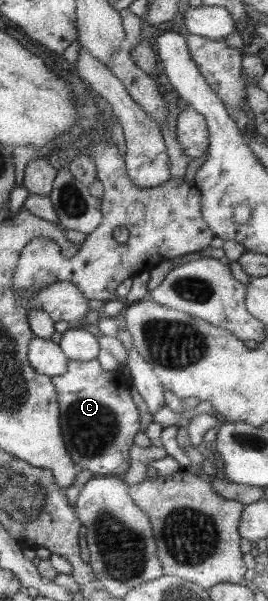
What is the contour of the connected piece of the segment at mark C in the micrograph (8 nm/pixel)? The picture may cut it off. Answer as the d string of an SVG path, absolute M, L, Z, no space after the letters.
M94 358L90 361L69 360L66 371L51 378L56 387L65 448L73 462L93 476L124 478L128 467L128 445L132 443L134 433L140 429L138 409L129 392L124 390L118 393L120 387L127 387L127 384L116 385L119 376L117 369L100 369Z

